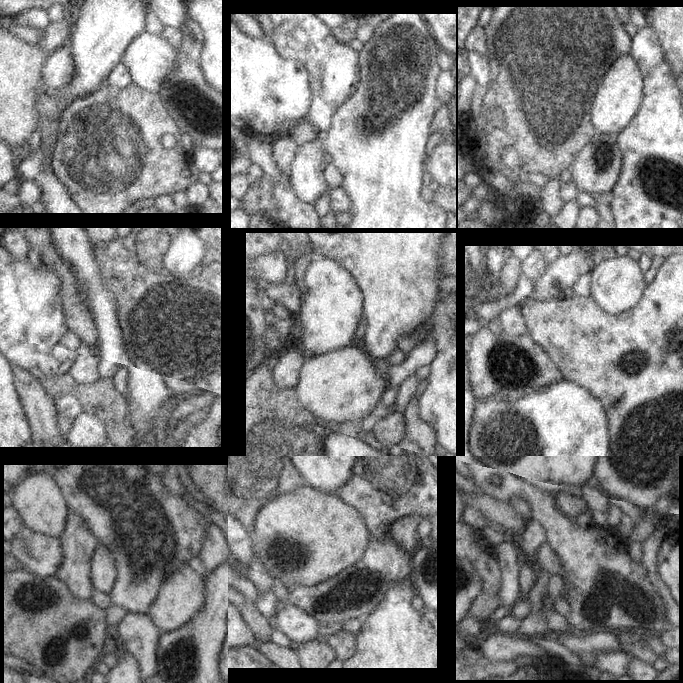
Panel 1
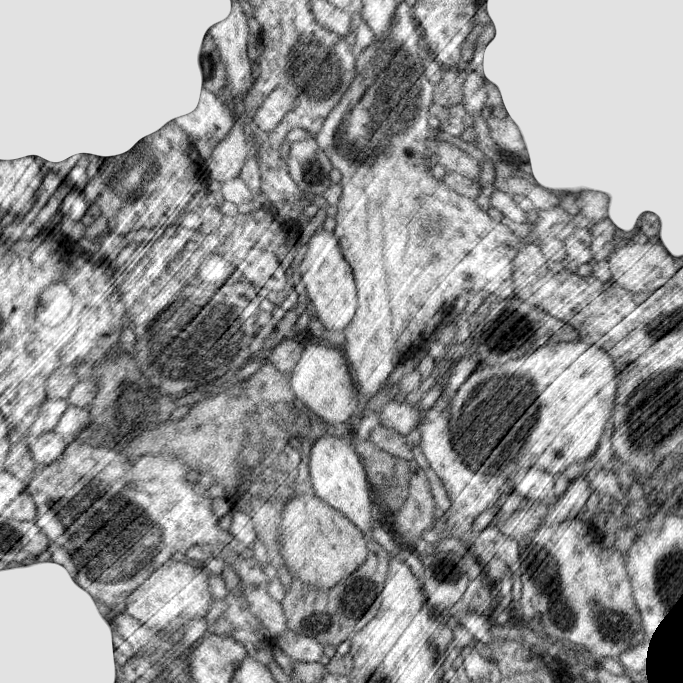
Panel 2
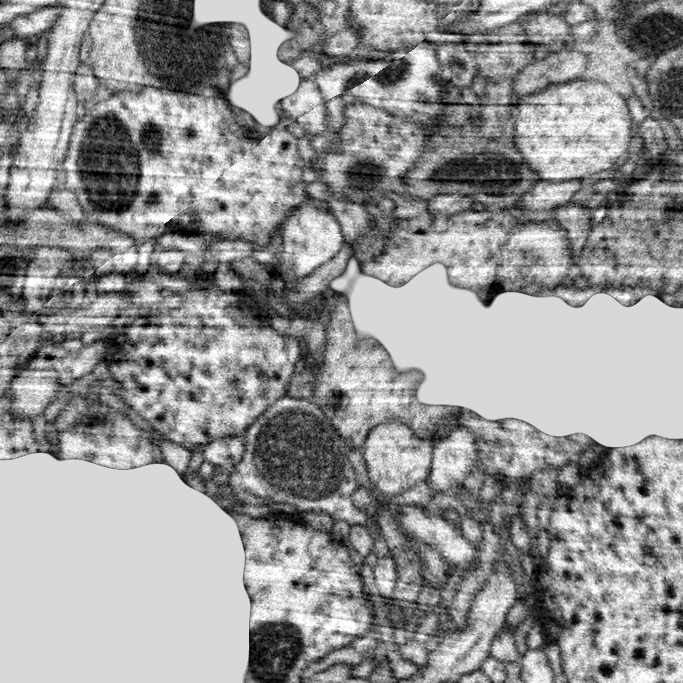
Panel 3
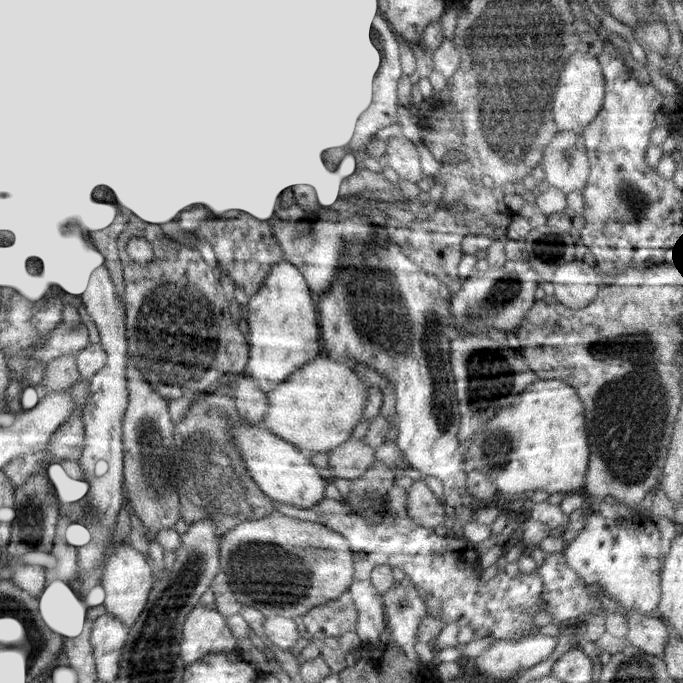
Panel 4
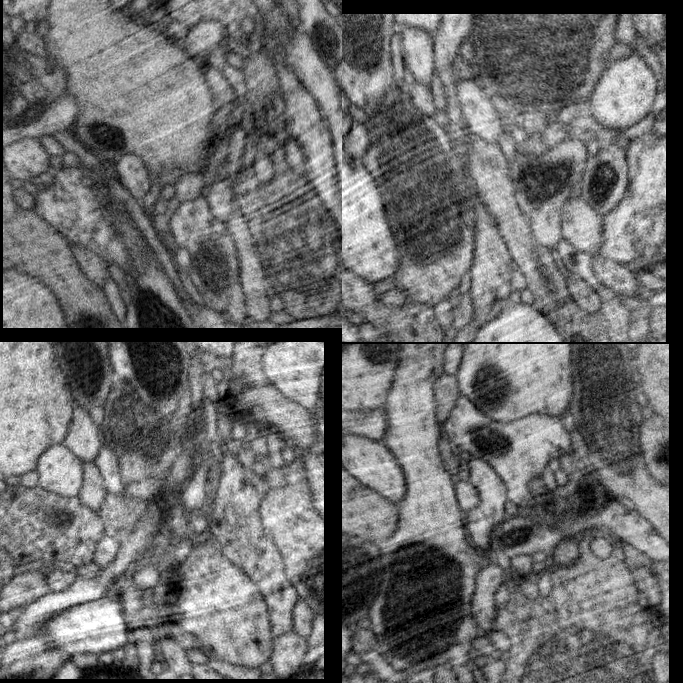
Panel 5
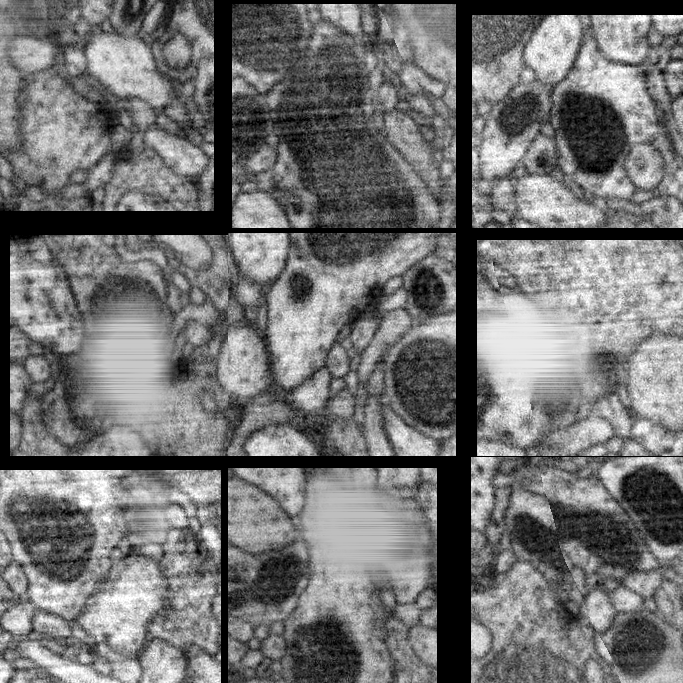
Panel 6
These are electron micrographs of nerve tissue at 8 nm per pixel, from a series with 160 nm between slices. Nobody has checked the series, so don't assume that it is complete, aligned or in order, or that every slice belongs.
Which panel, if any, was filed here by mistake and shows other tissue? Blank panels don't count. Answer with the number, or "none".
3

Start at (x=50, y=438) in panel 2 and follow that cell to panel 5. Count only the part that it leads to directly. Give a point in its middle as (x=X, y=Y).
(x=82, y=438)

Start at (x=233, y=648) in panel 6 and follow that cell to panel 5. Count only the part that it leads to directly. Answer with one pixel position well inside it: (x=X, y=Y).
(x=289, y=649)

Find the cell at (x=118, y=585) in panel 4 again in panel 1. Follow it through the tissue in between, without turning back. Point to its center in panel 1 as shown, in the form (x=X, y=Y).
(x=182, y=594)

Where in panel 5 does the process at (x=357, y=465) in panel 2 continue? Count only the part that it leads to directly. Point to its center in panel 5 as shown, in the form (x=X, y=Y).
(x=367, y=459)

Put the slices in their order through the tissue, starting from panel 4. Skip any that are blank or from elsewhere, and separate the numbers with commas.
4, 1, 2, 6, 5

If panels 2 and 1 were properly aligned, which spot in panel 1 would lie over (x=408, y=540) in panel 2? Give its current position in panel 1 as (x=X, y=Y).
(x=413, y=523)

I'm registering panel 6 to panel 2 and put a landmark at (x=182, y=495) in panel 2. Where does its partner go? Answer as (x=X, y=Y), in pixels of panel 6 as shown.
(x=115, y=488)

